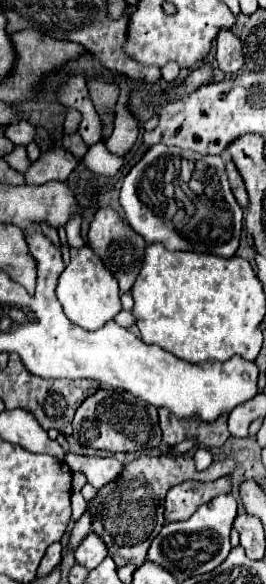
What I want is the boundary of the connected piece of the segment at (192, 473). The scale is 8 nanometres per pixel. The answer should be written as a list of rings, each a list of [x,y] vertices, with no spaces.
[[[138,457],[136,461],[126,465],[124,475],[120,475],[120,479],[98,489],[98,495],[92,501],[92,531],[100,535],[108,545],[108,555],[114,559],[116,567],[124,567],[128,563],[140,565],[146,561],[146,551],[152,539],[160,533],[160,527],[164,525],[164,497],[168,489],[190,479],[212,481],[232,471],[234,461],[212,463],[208,469],[196,471],[194,461],[190,457]]]

